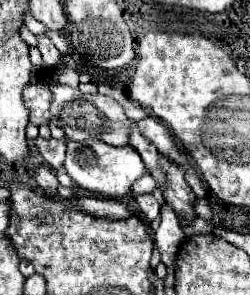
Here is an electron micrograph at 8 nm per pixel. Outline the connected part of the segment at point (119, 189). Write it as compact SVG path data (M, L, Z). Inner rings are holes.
M89 138L83 142L75 140L65 142L67 142L65 168L69 176L75 180L75 184L89 192L95 192L105 198L125 198L131 194L131 184L145 174L145 164L131 146L109 146L99 138Z

